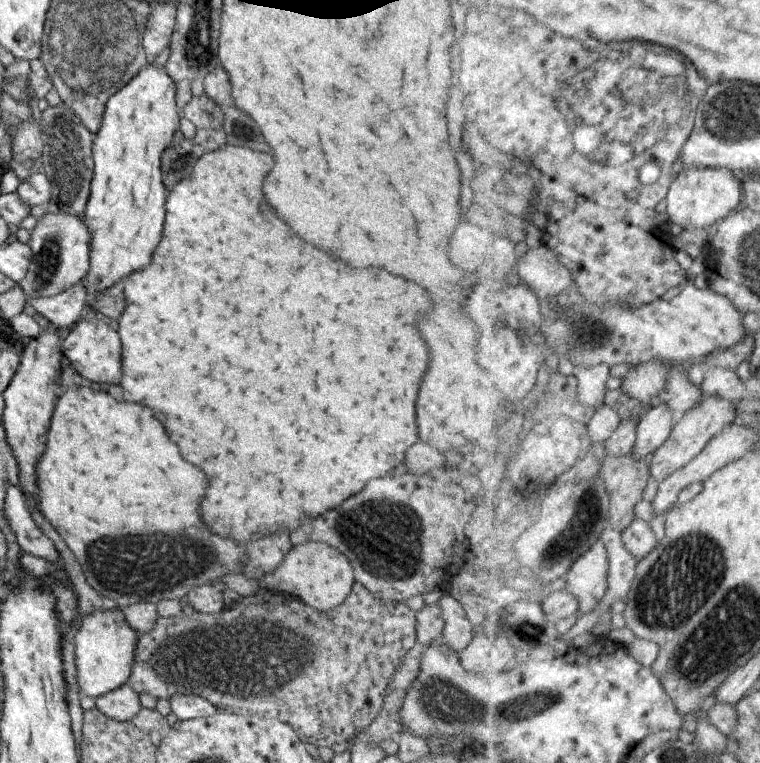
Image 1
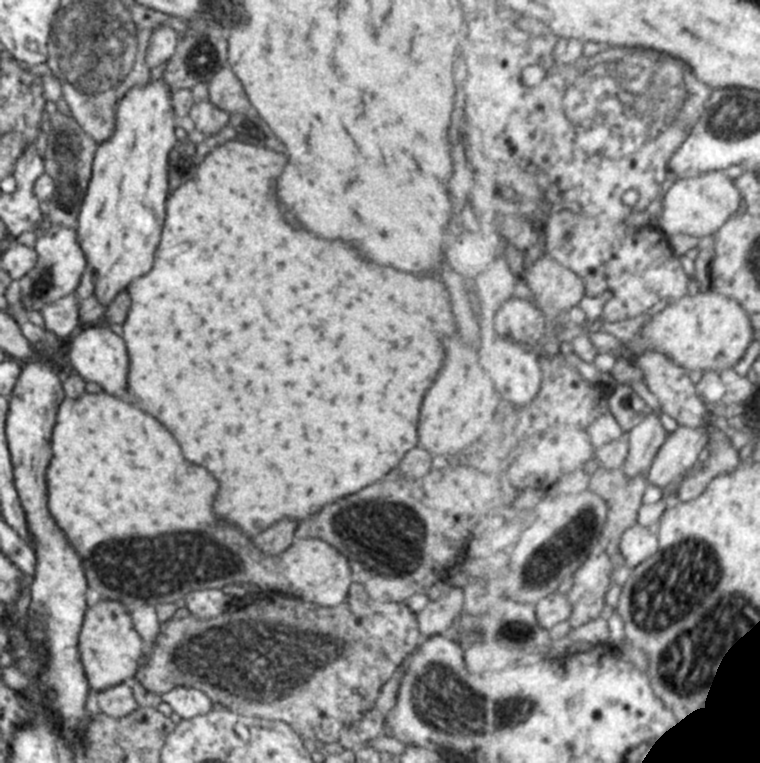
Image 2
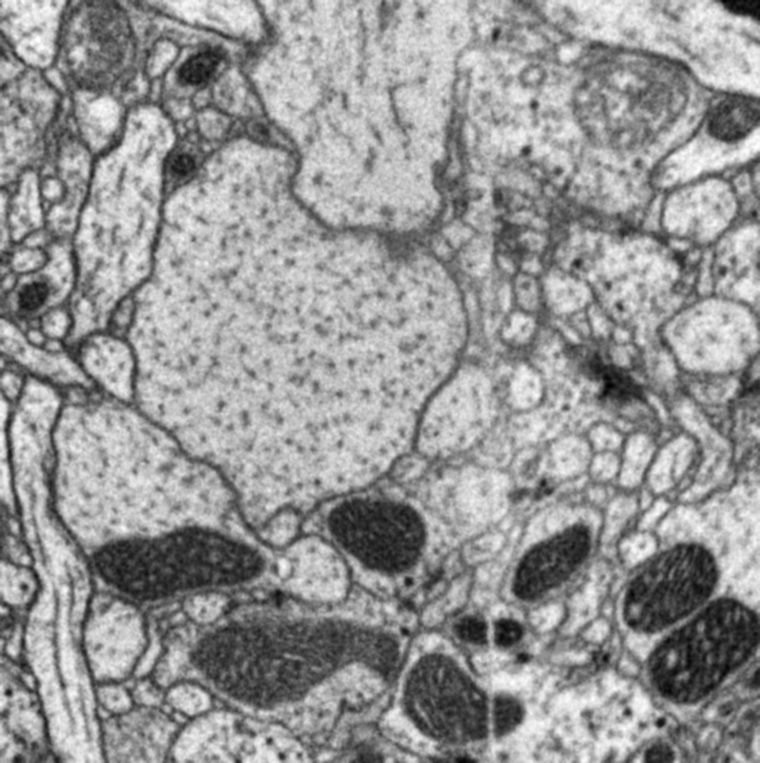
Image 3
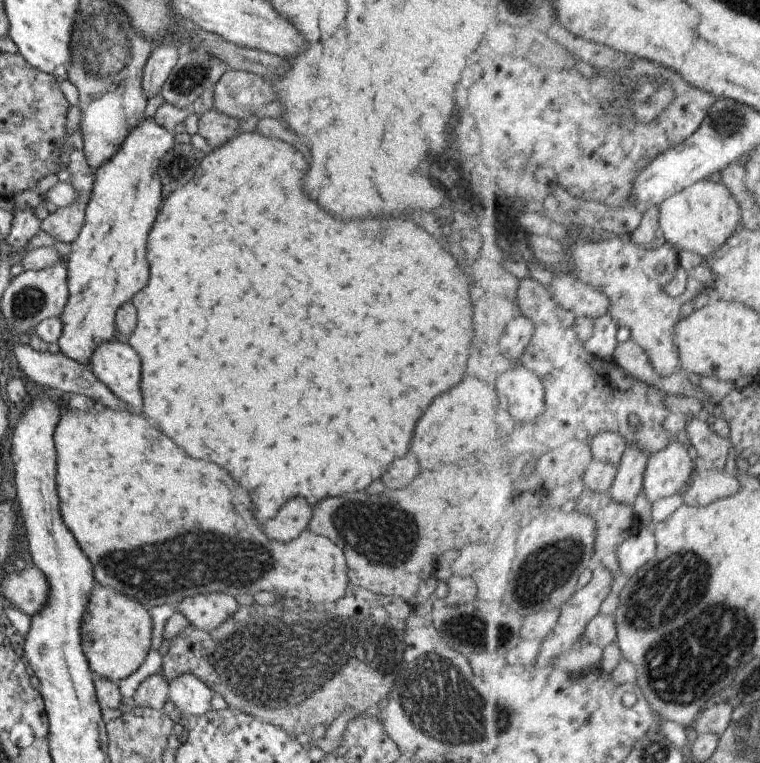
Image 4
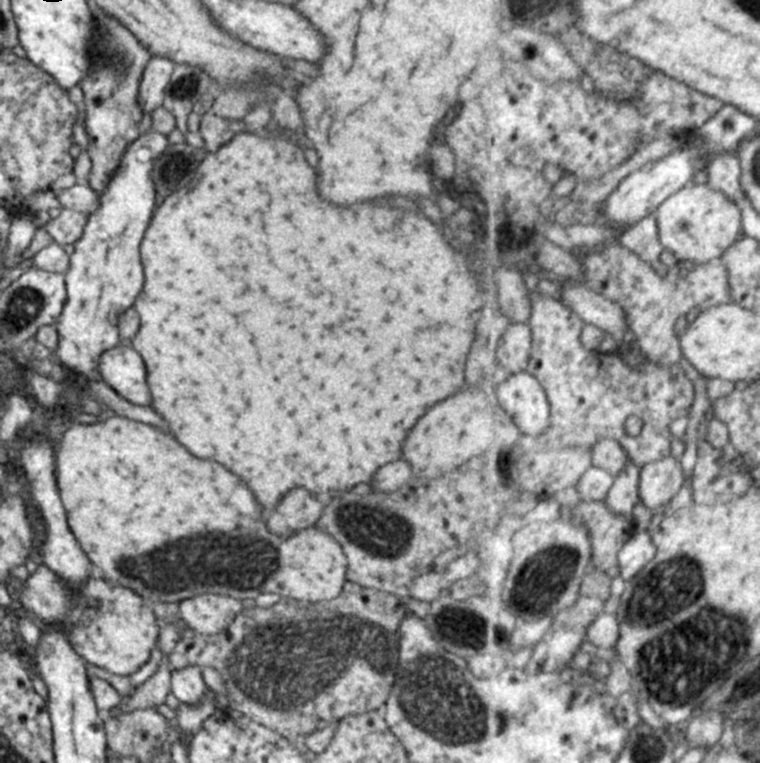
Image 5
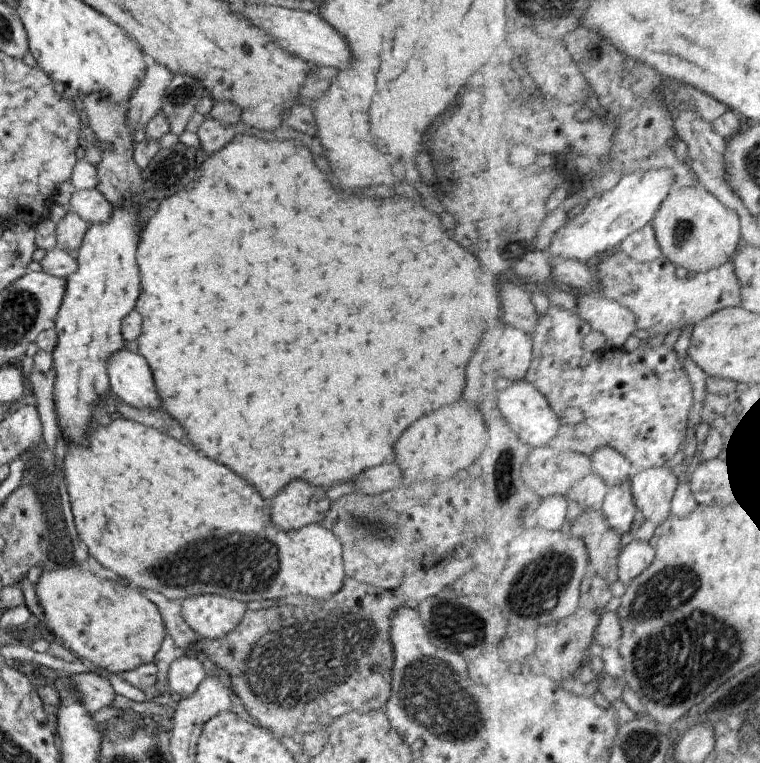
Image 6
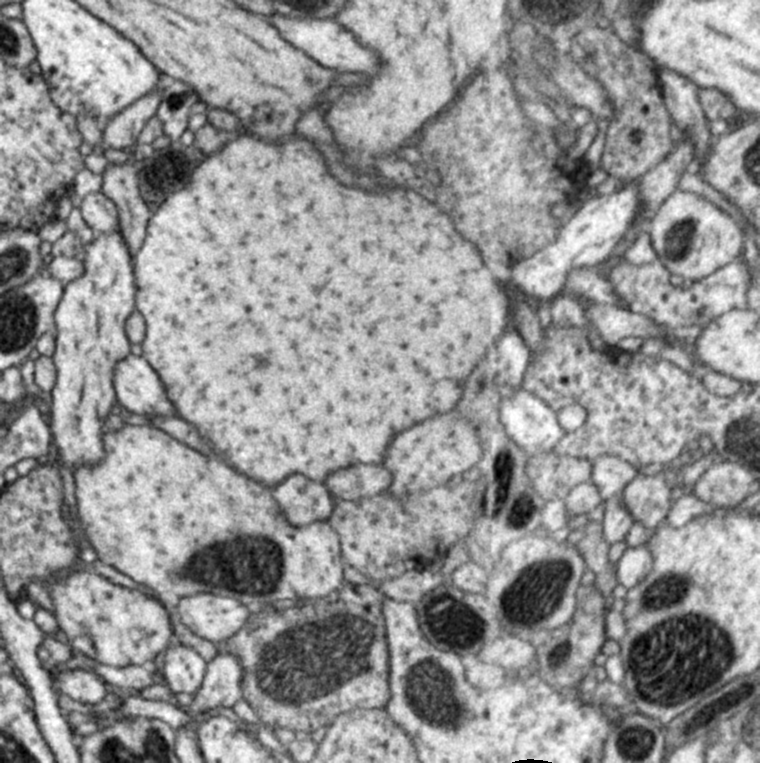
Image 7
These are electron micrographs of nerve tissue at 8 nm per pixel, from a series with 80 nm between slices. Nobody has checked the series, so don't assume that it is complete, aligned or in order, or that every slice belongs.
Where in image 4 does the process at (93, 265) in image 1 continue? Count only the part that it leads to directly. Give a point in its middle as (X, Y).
(108, 264)

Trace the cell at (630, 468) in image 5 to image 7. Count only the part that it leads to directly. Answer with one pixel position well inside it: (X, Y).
(619, 521)

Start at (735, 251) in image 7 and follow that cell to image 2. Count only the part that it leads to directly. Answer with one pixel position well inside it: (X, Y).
(702, 206)

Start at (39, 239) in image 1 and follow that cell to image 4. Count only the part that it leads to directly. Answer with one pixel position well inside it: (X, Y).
(35, 296)

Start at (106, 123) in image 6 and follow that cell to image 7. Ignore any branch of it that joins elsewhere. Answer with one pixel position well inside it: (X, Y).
(120, 183)

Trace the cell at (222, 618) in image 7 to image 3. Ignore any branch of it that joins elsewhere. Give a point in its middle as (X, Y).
(203, 609)

